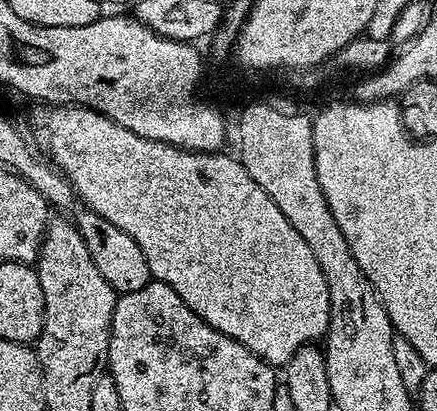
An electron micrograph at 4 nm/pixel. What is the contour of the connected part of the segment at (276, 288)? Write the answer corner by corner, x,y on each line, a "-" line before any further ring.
39,104
34,108
36,110
31,114
31,126
35,129
36,139
34,138
34,141
37,143
38,149
49,159
51,165
67,177
71,189
75,191
76,199
80,203
83,202
82,205
86,209
92,210
97,216
109,220
109,224
117,224
117,228
121,228
121,232
125,232
125,236
137,240
137,248
141,248
141,252
149,264
152,279
156,282
169,284
173,288
173,292
177,292
177,296
181,296
181,300
185,300
185,304
189,304
189,308
193,312
197,312
197,316
201,316
201,320
205,320
205,324
209,324
217,332
237,340
245,348
249,348
249,352
253,352
261,360
265,360
272,368
286,367
287,362
293,360
293,352
297,352
297,348
318,343
326,335
331,309
329,308
329,284
325,284
321,264
317,264
313,252
309,252
309,244
305,244
305,240
301,240
297,228
293,228
293,224
289,224
289,220
285,220
285,216
279,211
277,204
273,204
273,200
269,200
269,196
265,196
261,184
257,184
257,180
253,180
253,176
249,176
249,172
245,172
243,163
239,161
238,157
231,155
230,158
227,152
181,150
177,146
149,140
145,136
137,136
137,132
129,132
129,128
121,128
113,120
109,120
103,114
99,114
96,110
90,110
89,107
82,104
65,106

